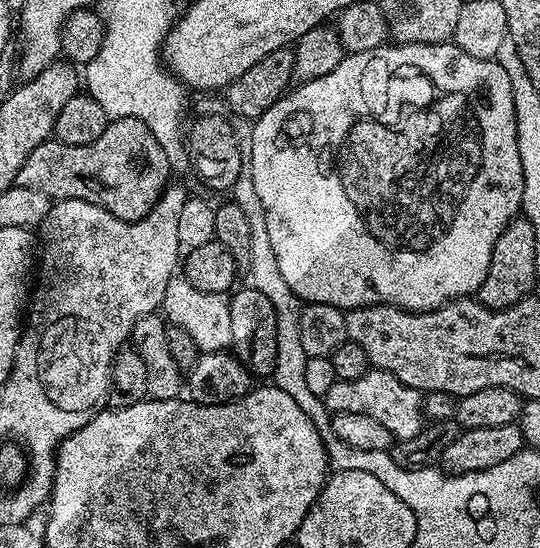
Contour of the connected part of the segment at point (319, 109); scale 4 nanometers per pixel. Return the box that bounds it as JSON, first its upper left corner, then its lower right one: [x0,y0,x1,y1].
[253,41,524,312]

